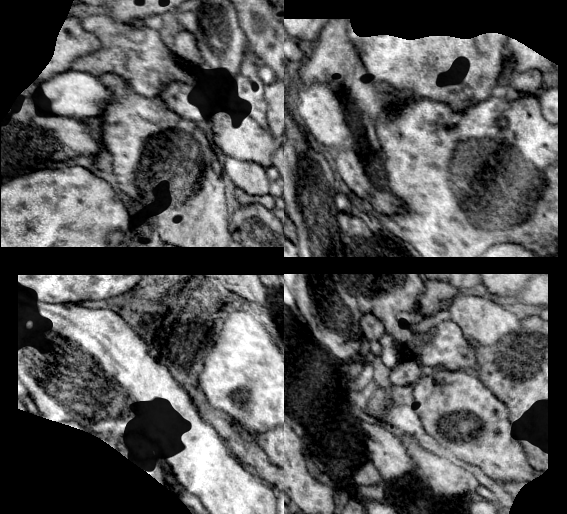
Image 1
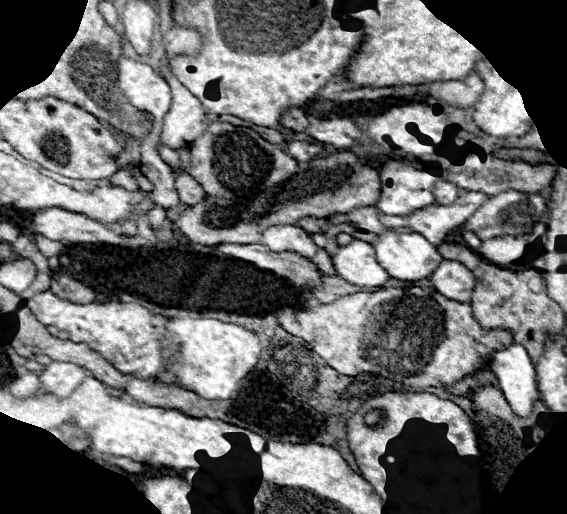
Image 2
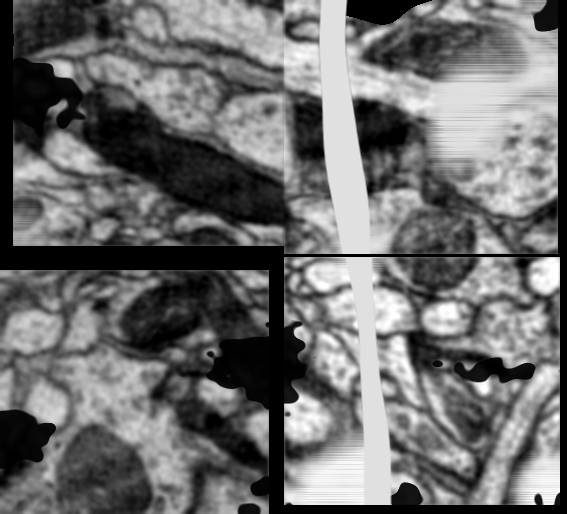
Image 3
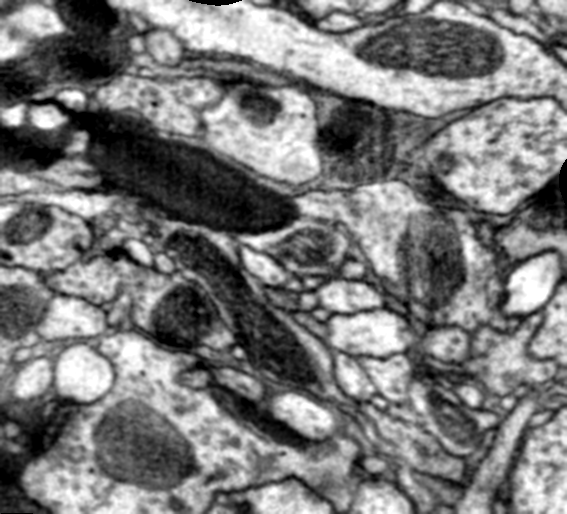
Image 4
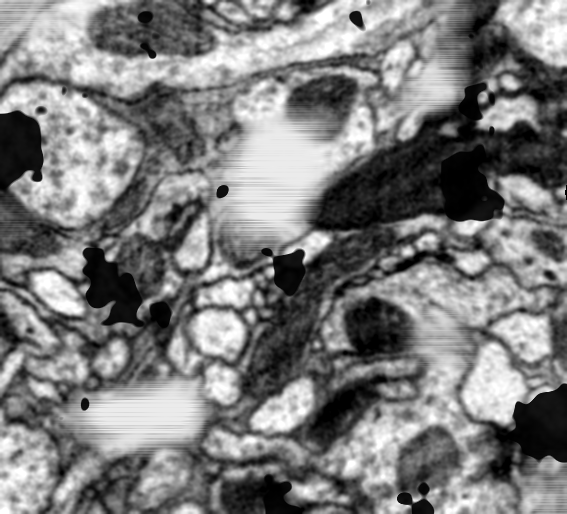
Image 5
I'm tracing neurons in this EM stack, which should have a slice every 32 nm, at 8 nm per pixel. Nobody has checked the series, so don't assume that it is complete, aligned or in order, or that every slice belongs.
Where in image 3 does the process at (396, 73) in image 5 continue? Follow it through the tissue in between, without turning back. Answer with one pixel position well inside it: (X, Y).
(149, 22)

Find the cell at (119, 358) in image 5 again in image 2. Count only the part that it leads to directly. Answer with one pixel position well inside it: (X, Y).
(453, 278)

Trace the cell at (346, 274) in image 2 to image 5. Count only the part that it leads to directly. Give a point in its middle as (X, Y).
(238, 295)

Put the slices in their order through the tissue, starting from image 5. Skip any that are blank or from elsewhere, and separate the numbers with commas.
5, 4, 1, 3, 2

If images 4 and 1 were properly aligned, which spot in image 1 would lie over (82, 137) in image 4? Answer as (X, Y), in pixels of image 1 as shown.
(364, 478)

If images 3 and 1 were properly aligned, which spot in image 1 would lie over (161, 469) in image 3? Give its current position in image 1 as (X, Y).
(427, 153)

